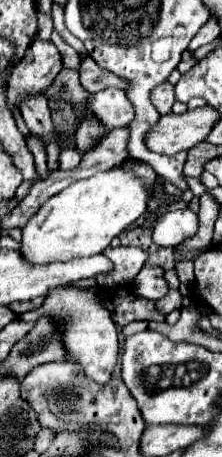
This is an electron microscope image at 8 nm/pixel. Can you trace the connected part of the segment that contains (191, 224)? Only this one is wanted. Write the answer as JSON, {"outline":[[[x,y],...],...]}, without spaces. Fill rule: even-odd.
{"outline":[[[190,207],[184,211],[182,209],[168,211],[156,221],[156,227],[152,229],[152,239],[156,245],[176,247],[186,239],[194,237],[198,231],[198,225],[200,225],[198,215]]]}

